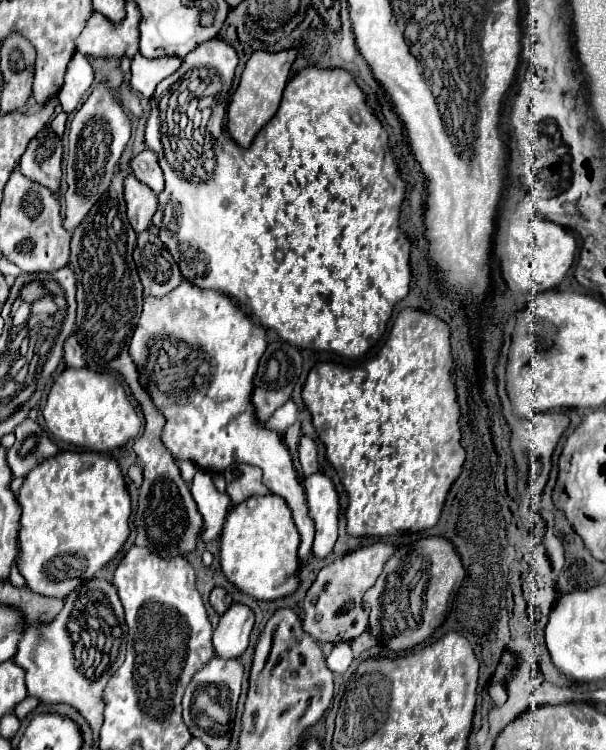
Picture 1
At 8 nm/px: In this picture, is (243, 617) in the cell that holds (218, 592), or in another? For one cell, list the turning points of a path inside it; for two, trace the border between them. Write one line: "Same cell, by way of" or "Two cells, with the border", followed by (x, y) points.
Two cells, with the border (220, 616), (234, 602)

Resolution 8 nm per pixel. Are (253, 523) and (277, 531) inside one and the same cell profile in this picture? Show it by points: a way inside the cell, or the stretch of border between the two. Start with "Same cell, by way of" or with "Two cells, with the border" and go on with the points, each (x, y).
Same cell, by way of (270, 533)

